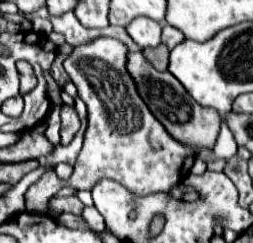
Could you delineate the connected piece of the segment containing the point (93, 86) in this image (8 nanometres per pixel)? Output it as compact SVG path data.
M99 36L95 40L89 40L85 44L75 46L73 52L65 58L65 62L63 62L65 72L71 76L71 82L77 86L79 98L87 104L89 126L85 130L83 148L81 148L79 158L75 162L75 166L73 166L75 168L73 176L64 181L57 177L54 170L50 170L39 182L29 186L29 190L25 192L27 212L45 214L47 212L47 200L51 200L63 186L73 186L75 190L91 190L91 186L99 178L117 180L133 196L149 196L149 194L155 194L155 192L169 192L177 182L187 178L187 174L189 174L189 170L191 170L191 166L195 162L193 150L187 148L185 144L173 140L173 136L169 132L165 132L163 124L159 124L159 120L149 112L147 104L139 98L137 88L135 88L131 76L125 70L125 56L127 56L127 46L125 44L121 44L115 38Z

